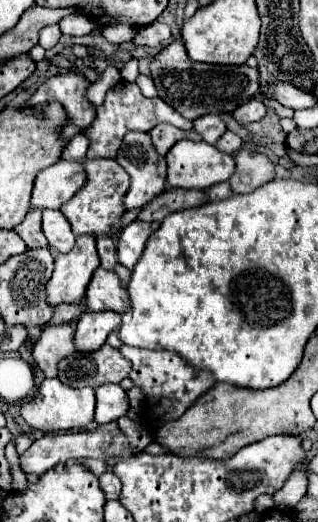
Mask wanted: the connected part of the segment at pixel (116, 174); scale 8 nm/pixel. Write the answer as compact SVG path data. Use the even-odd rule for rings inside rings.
M87 159L83 163L87 181L85 185L61 207L61 213L65 219L71 223L71 229L75 235L85 235L93 233L97 235L113 235L119 229L119 219L123 215L123 195L129 189L129 175L125 169L115 159Z

